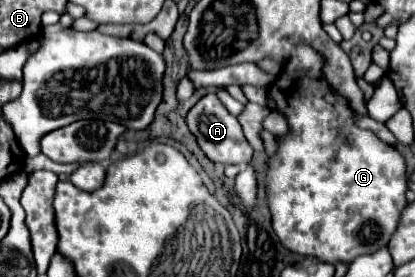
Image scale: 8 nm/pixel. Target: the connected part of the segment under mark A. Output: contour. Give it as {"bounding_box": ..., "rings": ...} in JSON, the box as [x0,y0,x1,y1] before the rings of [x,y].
{"bounding_box":[185,93,253,165],"rings":[[[215,93],[203,95],[185,117],[189,131],[195,135],[201,151],[215,163],[231,165],[231,163],[249,163],[253,157],[253,149],[249,147],[239,121],[225,109],[225,105],[217,99]]]}

